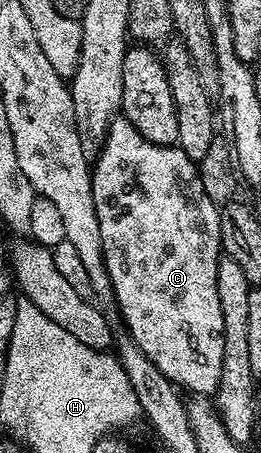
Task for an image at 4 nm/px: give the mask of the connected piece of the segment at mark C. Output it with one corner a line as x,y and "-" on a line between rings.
119,115
110,124
110,130
106,136
106,142
102,145
102,151
98,154
92,165
90,174
92,183
92,199
96,207
96,219
100,219
100,239
104,243
104,257
106,259
106,270
110,276
110,282
114,288
113,304
118,305
118,313
122,316
125,332
144,351
146,358
155,365
161,373
173,381
175,386
183,390
191,389
194,395
214,395
218,392
220,383
220,363
224,363
224,314
220,311
220,295
216,295
216,267
222,253
222,240
220,239
220,209
214,205
208,197
198,174
198,166
184,151
177,147
168,145
157,145
148,143
128,123
126,118

